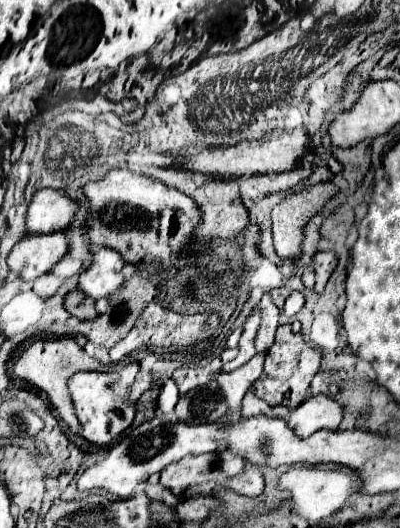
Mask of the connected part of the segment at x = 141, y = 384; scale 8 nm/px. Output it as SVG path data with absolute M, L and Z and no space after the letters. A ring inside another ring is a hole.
M140 371L140 373L136 375L136 381L132 383L132 387L130 387L130 391L128 391L128 401L130 401L132 405L136 405L138 397L140 397L144 391L148 391L150 387L152 387L152 375L146 373L146 371Z

